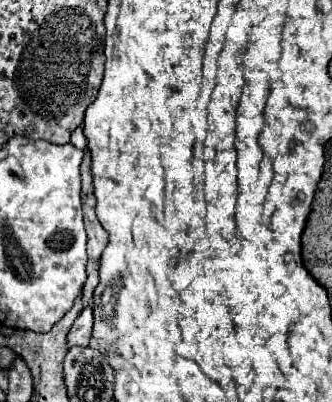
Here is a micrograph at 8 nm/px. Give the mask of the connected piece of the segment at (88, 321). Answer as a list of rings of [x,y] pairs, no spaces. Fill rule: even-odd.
[[[87,306],[79,318],[73,322],[69,334],[67,334],[67,348],[73,346],[85,346],[89,336],[91,336],[91,326],[93,326],[93,310],[91,306]]]

